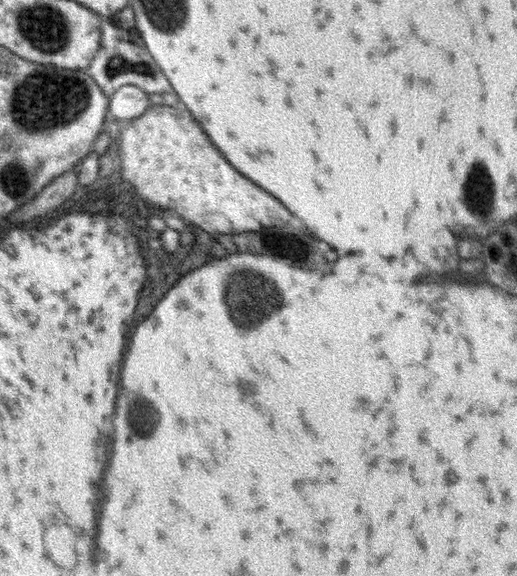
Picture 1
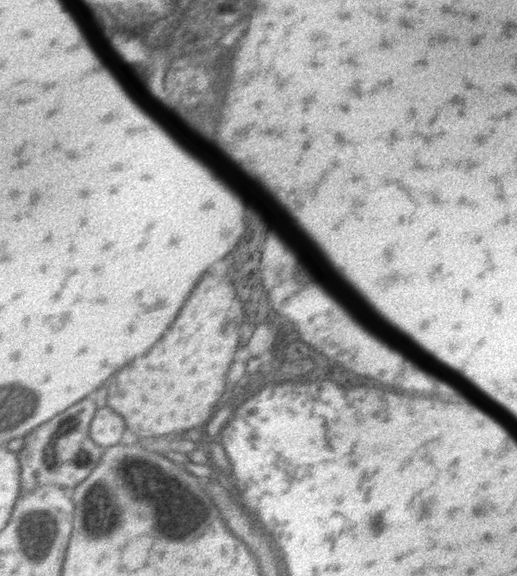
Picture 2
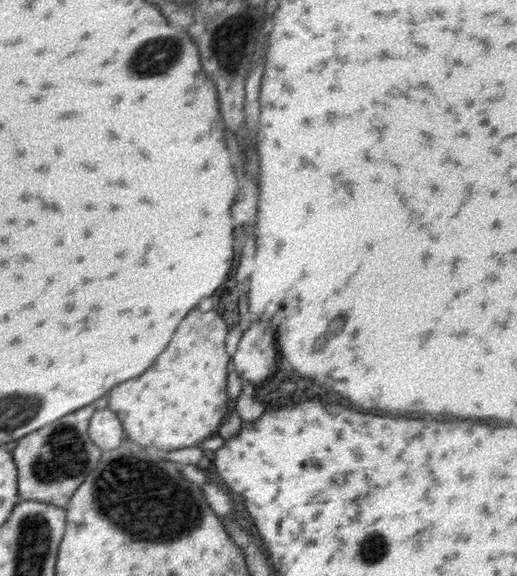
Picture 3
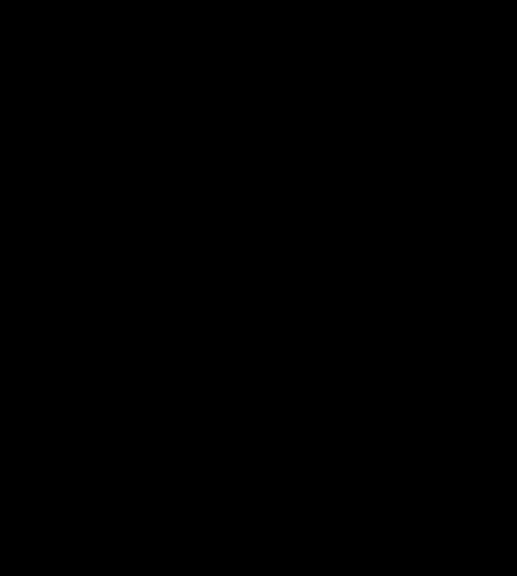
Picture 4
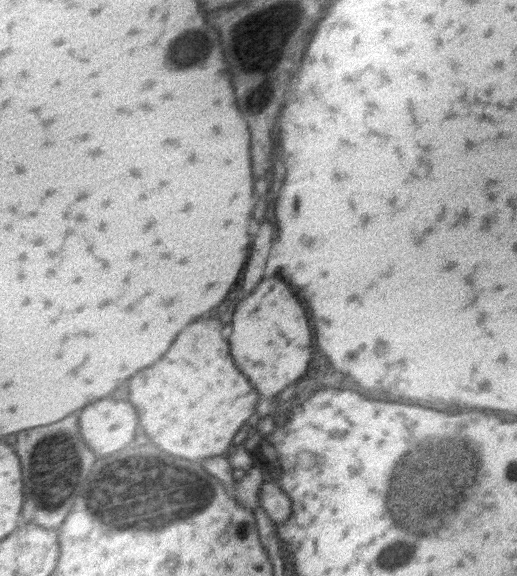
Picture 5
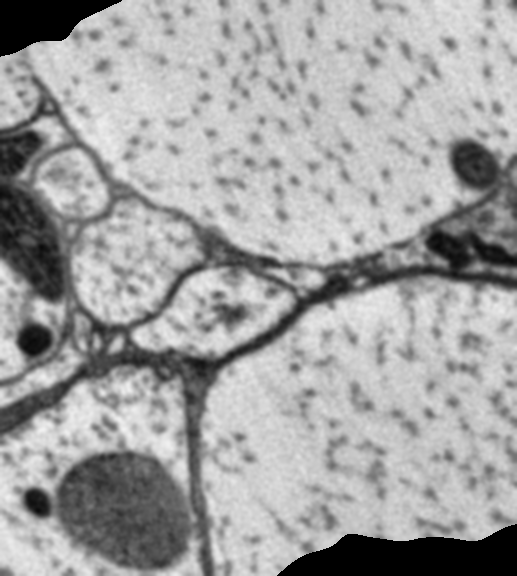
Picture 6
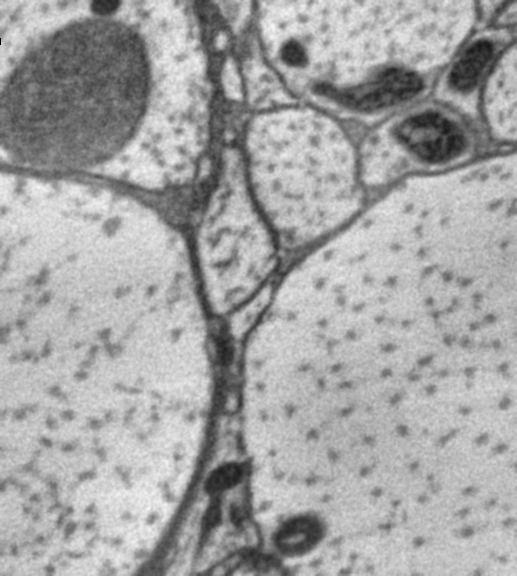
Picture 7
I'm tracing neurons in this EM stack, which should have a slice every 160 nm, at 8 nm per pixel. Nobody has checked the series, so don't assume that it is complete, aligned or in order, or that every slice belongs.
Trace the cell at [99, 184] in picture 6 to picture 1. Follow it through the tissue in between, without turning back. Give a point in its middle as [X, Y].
[127, 103]

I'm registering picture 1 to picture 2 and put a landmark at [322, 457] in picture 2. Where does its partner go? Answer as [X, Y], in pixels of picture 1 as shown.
[68, 317]

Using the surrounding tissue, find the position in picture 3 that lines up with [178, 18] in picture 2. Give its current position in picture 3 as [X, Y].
[193, 1]

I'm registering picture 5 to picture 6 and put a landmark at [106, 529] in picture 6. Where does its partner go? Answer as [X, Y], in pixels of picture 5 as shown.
[450, 504]

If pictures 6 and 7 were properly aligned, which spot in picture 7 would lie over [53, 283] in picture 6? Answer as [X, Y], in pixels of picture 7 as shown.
[325, 93]

